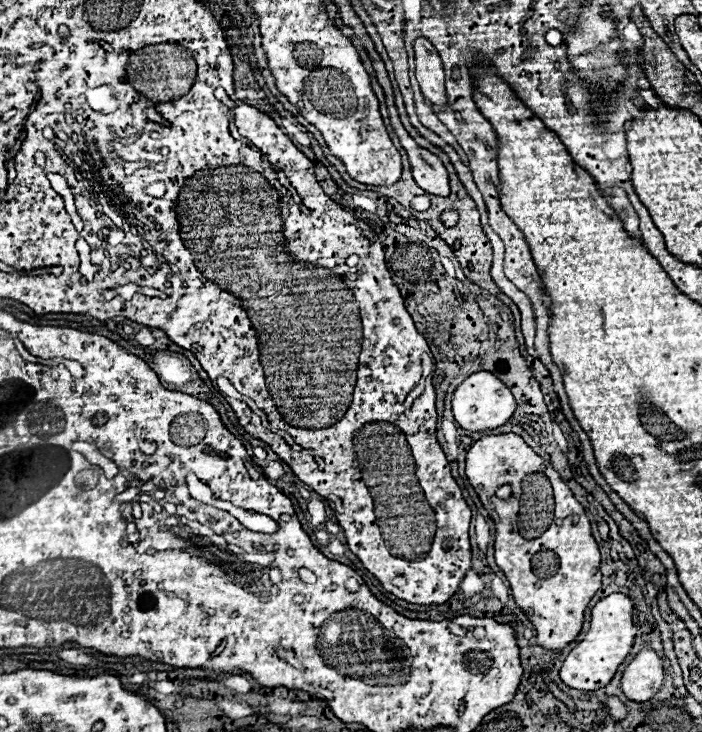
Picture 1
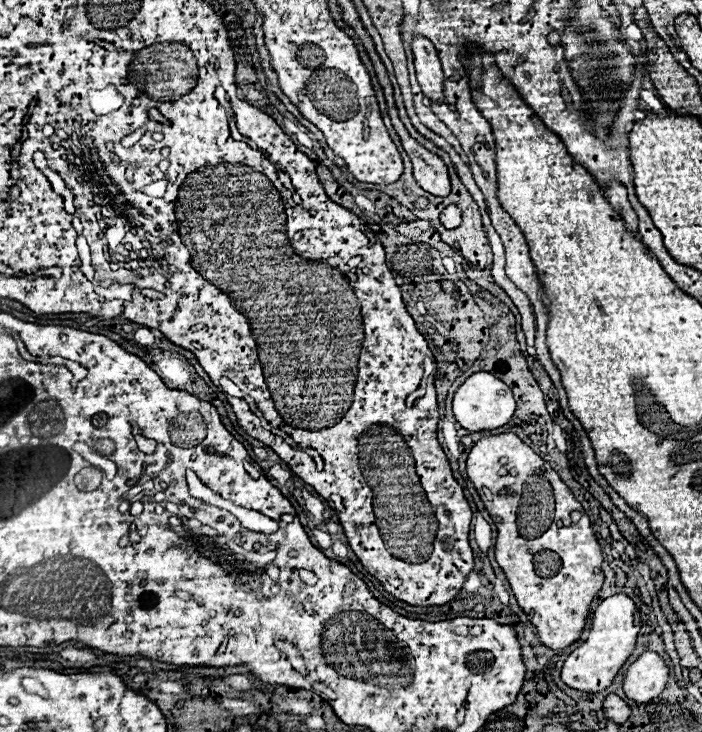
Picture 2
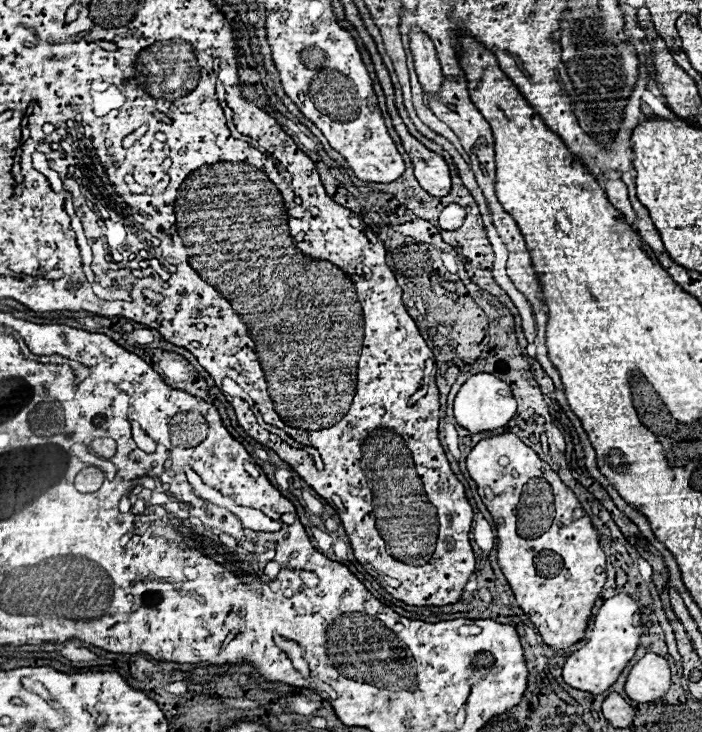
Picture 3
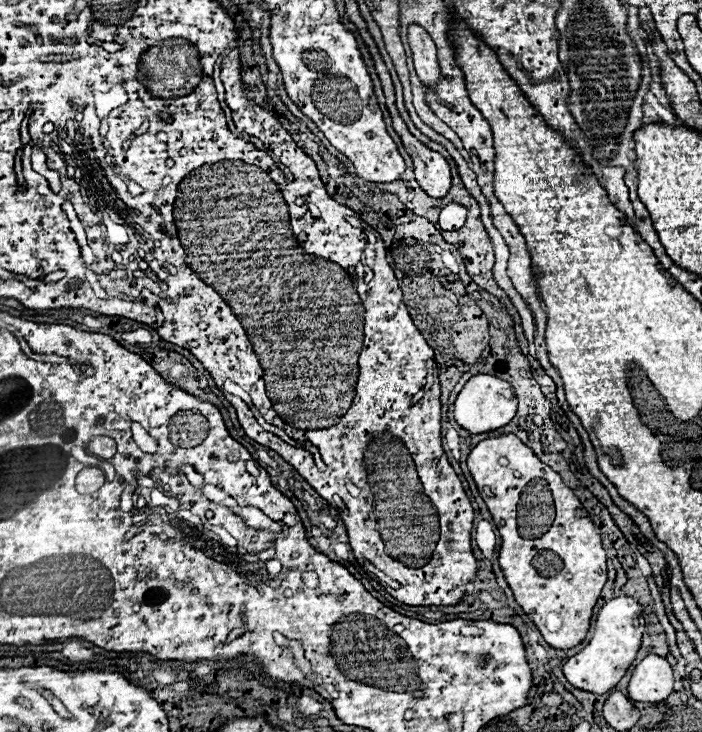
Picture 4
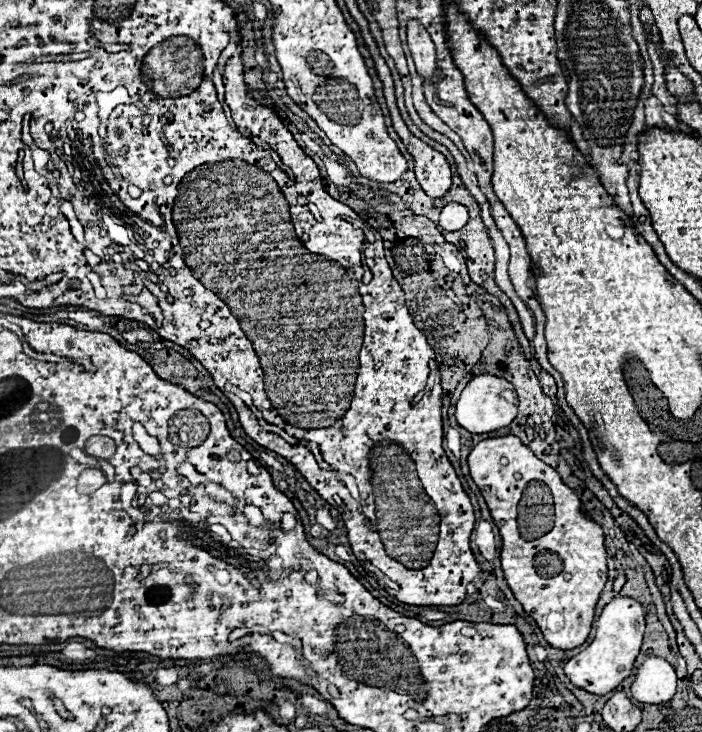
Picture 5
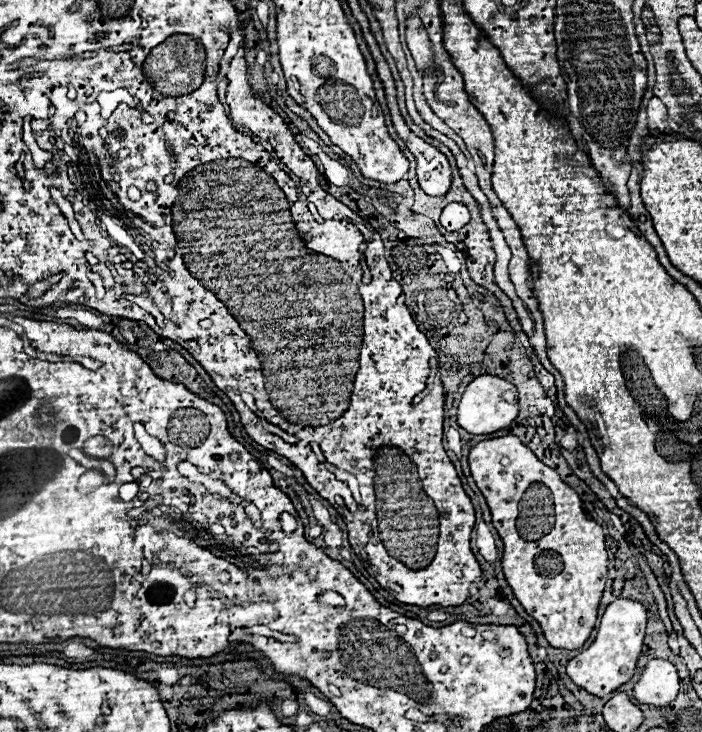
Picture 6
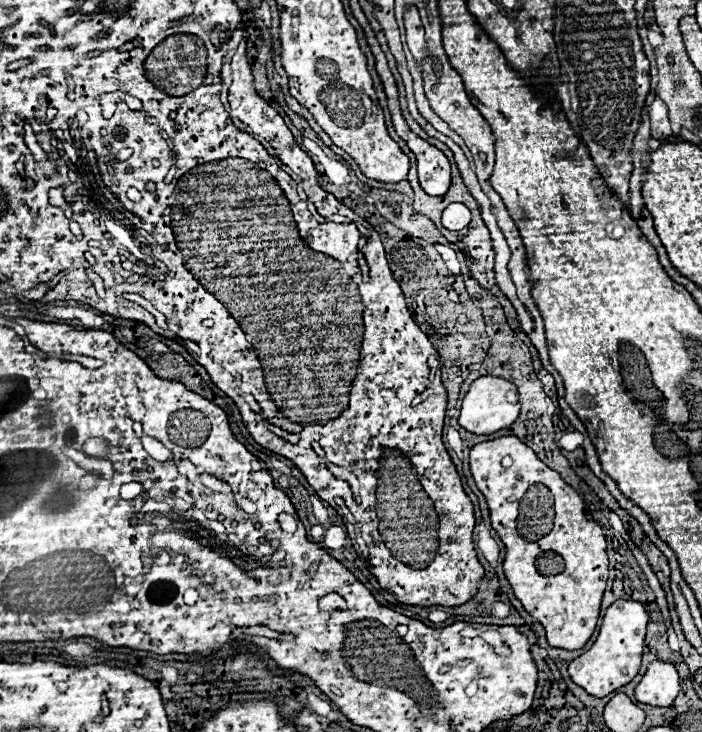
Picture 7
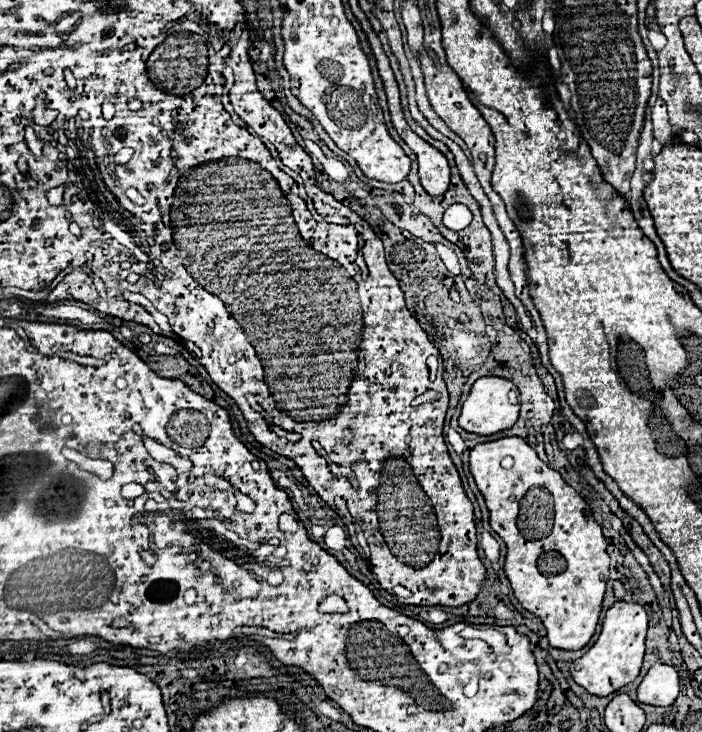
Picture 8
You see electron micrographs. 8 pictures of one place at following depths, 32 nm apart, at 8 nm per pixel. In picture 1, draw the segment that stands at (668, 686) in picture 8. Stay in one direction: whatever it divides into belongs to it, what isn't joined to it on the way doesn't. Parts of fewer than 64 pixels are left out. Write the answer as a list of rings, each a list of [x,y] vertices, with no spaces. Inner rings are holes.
[[[644,648],[634,656],[622,674],[622,692],[628,700],[646,702],[650,700],[664,682],[662,660],[652,648]]]

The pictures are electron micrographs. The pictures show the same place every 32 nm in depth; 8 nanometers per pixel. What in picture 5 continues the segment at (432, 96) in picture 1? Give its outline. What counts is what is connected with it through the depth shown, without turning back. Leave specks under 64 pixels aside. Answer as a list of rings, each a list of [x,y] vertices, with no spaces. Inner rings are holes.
[[[416,20],[408,22],[408,48],[412,52],[416,72],[420,74],[422,80],[432,80],[438,74],[436,66],[436,48],[434,42],[430,40],[430,34],[422,24]]]

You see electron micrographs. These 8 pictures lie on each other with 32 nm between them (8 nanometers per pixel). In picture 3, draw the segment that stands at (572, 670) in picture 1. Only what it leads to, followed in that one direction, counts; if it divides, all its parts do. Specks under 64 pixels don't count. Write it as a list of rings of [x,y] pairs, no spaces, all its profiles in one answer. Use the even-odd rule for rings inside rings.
[[[618,594],[604,600],[604,604],[598,608],[594,616],[594,628],[588,642],[580,650],[570,654],[562,668],[564,682],[576,690],[590,694],[606,692],[618,680],[620,672],[624,670],[624,666],[630,662],[630,658],[638,648],[638,640],[642,634],[642,626],[636,626],[634,622],[634,616],[638,612],[640,612],[638,604],[626,594]]]

